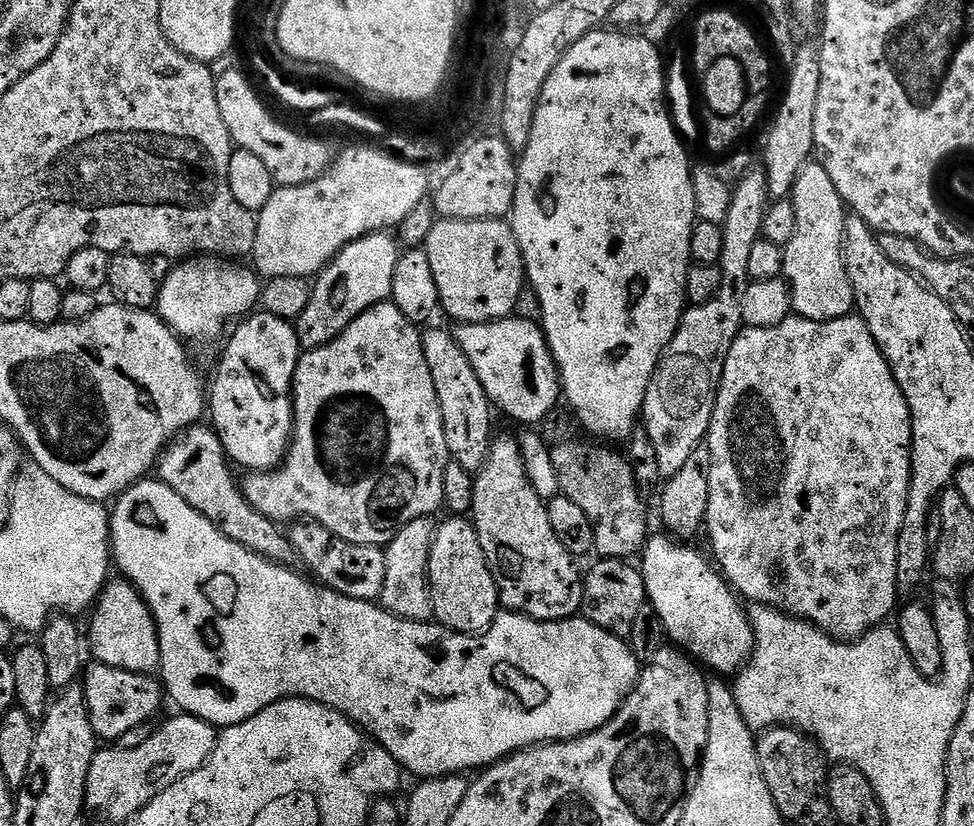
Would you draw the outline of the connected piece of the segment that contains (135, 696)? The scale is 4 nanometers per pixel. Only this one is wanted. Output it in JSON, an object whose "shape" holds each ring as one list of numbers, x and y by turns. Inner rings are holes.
{"shape":[[92,662,82,673,82,687,86,694,92,729,104,742,117,742,126,730,148,724,151,716,166,700,166,692,155,675,142,672,127,672,114,666]]}

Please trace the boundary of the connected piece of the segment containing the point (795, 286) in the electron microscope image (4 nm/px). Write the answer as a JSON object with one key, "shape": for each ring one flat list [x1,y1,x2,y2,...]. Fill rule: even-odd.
{"shape":[[811,160,802,168,795,180,790,199,795,206,797,222,794,225,793,237,782,248,784,256,782,276,787,280,788,287,792,289,792,311,802,319,814,322,826,322,847,316,853,311,856,303,851,280,847,276,847,266,844,265,845,225,848,212,837,187,830,179,830,174,819,161]]}

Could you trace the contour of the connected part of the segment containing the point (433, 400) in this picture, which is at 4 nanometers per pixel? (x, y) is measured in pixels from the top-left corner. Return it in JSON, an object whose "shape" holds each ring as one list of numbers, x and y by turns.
{"shape":[[385,302,376,304,358,318,354,318,354,322,350,322,350,326,346,326,346,330,342,330,342,334,338,334,338,338,334,338,329,344,307,349,301,355,292,379,292,442,288,446,284,463,278,468,273,468,271,472,253,472,245,475,242,487,250,506,254,506,254,510,261,512,267,520,277,522,285,522,284,520,292,522,297,518,313,520,351,544,386,546,398,534,398,530,402,530,402,526,423,516,431,517,432,512,441,511,444,502,442,482,448,463,450,457,442,426,442,410,438,394,434,390,434,378,426,362,421,329,410,323,406,314,402,314,402,310,398,310,396,304]]}

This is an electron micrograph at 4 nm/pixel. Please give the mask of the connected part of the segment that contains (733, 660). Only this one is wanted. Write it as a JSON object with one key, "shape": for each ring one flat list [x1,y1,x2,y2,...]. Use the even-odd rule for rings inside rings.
{"shape":[[649,535,642,549,647,603,658,614,667,639,677,649,683,650,705,669,713,668,731,677,747,664,752,647,756,645,749,613,746,608,744,612,745,605,738,599,732,585,711,563,708,565,694,549,688,548,692,546,687,543,663,535]]}

